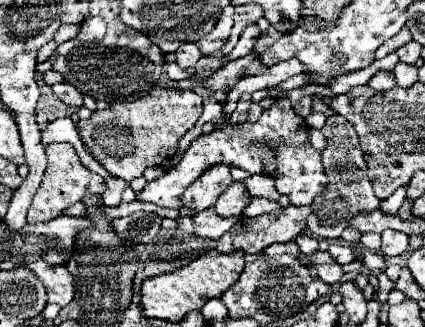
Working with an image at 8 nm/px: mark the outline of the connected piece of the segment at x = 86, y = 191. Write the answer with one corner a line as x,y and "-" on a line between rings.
68,142
46,144
46,156
48,156
48,168
46,168
44,180
32,200
32,206
28,210
28,224
50,222
52,218
60,216
70,204
80,202
84,198
92,198
92,196
102,196
106,190
106,180
78,160
78,154
72,144
68,144

